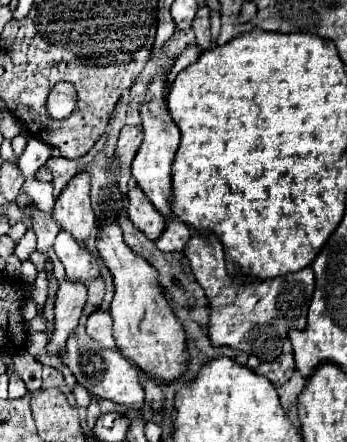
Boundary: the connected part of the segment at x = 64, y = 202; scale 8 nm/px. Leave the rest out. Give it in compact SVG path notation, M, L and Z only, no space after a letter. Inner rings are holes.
M76 174L54 204L54 220L62 230L70 232L78 242L86 242L90 230L96 226L96 214L90 204L90 176Z

